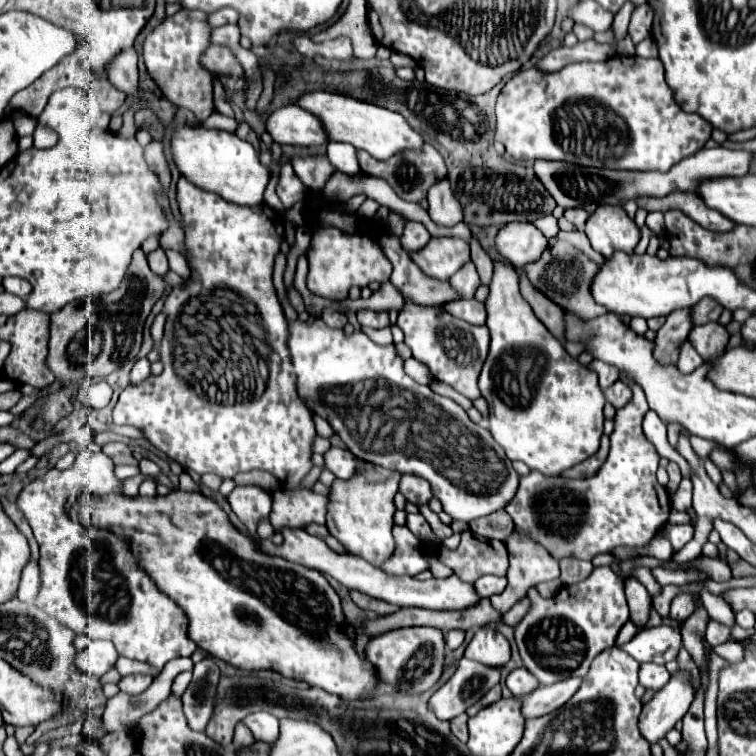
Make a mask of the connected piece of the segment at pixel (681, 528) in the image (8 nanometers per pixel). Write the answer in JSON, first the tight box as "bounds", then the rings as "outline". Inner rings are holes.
{"bounds":[662,523,692,551],"outline":[[[666,523],[662,527],[662,533],[668,537],[668,541],[672,543],[672,549],[674,551],[680,551],[690,539],[692,539],[692,525],[672,525],[672,523]]]}

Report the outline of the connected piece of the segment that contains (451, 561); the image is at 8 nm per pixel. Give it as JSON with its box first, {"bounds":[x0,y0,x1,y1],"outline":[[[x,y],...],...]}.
{"bounds":[440,531,508,583],"outline":[[[470,531],[462,533],[458,549],[440,547],[440,559],[468,583],[474,583],[482,575],[506,575],[508,571],[508,551],[504,543],[494,541],[492,551],[488,539],[476,539]]]}

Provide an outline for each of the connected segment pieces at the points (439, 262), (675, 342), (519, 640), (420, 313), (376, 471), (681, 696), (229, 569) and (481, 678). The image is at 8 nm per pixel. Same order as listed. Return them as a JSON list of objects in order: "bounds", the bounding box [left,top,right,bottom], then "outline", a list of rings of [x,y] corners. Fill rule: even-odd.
[{"bounds":[410,237,470,281],"outline":[[[432,237],[426,247],[410,253],[410,259],[424,275],[446,281],[470,261],[470,245],[458,237]]]},{"bounds":[654,309,694,365],"outline":[[[676,309],[674,313],[670,313],[654,341],[656,343],[654,357],[658,357],[658,361],[662,361],[664,365],[676,363],[680,341],[684,341],[688,337],[692,327],[694,327],[692,309]]]},{"bounds":[514,567,628,685],"outline":[[[594,567],[588,579],[574,585],[564,585],[554,597],[542,599],[534,589],[528,591],[530,611],[514,627],[514,639],[522,655],[524,667],[538,677],[540,685],[552,685],[568,677],[584,677],[592,659],[606,647],[614,647],[620,627],[628,621],[628,605],[624,597],[624,581],[610,567]]]},{"bounds":[398,303,490,401],"outline":[[[406,303],[404,311],[398,315],[398,327],[404,331],[404,343],[410,347],[412,357],[424,363],[434,379],[448,383],[458,393],[466,395],[470,401],[480,397],[478,375],[488,355],[490,333],[486,327],[476,327],[460,321],[446,313],[442,307],[424,307]]]},{"bounds":[326,463,400,567],"outline":[[[360,463],[356,473],[350,479],[336,479],[328,493],[328,515],[326,515],[326,527],[330,535],[334,535],[338,541],[342,541],[350,553],[364,557],[366,561],[372,561],[372,565],[380,567],[386,557],[394,551],[394,539],[392,539],[392,527],[394,527],[394,495],[398,493],[400,475],[382,469],[374,463]]]},{"bounds":[640,669,694,743],"outline":[[[678,669],[666,687],[656,691],[656,695],[644,703],[640,715],[640,731],[648,743],[658,743],[666,737],[666,731],[682,719],[694,699],[692,677],[688,671]]]},{"bounds":[70,491,378,697],"outline":[[[86,491],[76,503],[72,503],[70,513],[86,529],[112,531],[130,547],[138,567],[158,589],[162,589],[164,595],[184,609],[190,639],[212,657],[246,671],[272,669],[282,677],[322,687],[338,697],[370,697],[378,683],[374,667],[356,653],[350,637],[342,637],[346,617],[340,607],[340,597],[326,577],[320,571],[290,563],[282,557],[268,557],[258,551],[212,499],[184,491],[172,491],[166,497],[126,497],[122,493],[100,497]]]},{"bounds":[430,659,500,721],"outline":[[[462,659],[456,673],[430,697],[430,709],[442,721],[450,721],[474,705],[500,681],[500,669]]]}]

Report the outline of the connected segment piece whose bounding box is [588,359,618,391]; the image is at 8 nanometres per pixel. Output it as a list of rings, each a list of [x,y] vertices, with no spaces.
[[[594,359],[590,365],[590,369],[594,369],[598,373],[598,379],[600,379],[600,389],[604,391],[606,387],[610,387],[612,383],[618,381],[618,371],[614,369],[614,365],[606,365],[604,361],[598,361]]]

